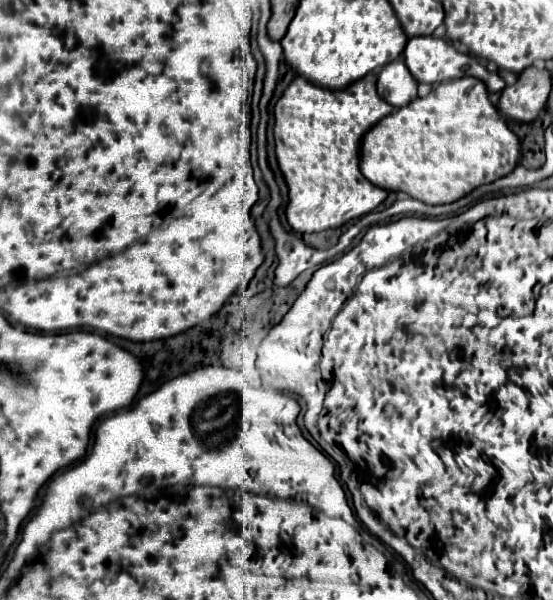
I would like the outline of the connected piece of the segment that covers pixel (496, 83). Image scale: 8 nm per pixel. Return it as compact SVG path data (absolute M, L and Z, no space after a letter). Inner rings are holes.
M485 69L485 85L487 85L489 93L495 93L495 91L501 91L505 87L505 81L497 73L489 73Z

